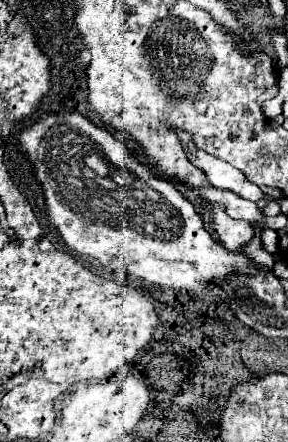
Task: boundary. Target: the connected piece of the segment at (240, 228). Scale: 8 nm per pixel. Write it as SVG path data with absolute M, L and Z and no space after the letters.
M222 205L214 207L212 223L214 223L214 235L218 237L218 241L222 241L222 245L230 247L230 251L242 251L242 245L254 237L250 223L230 219L224 213Z

